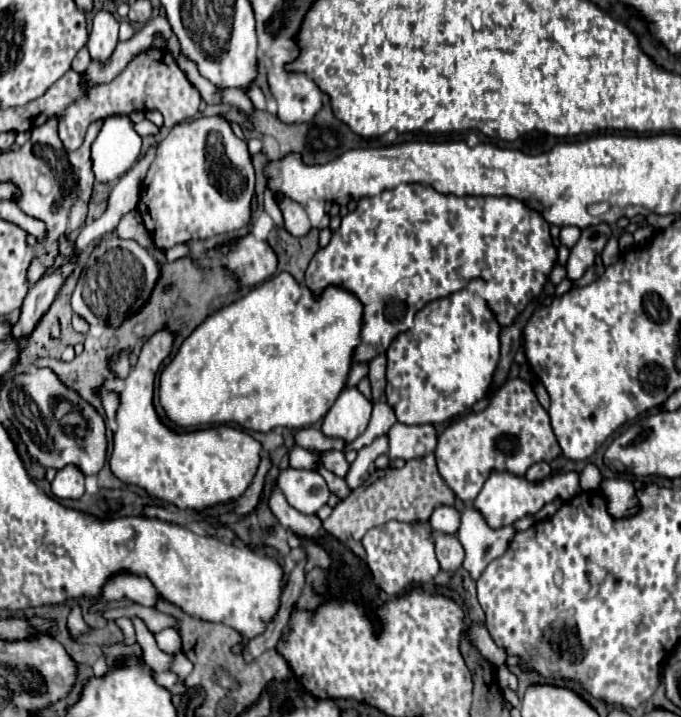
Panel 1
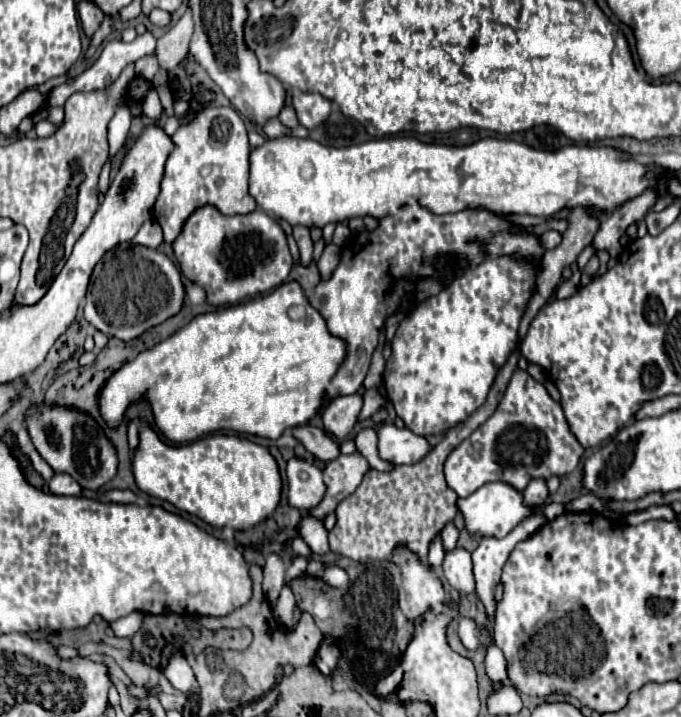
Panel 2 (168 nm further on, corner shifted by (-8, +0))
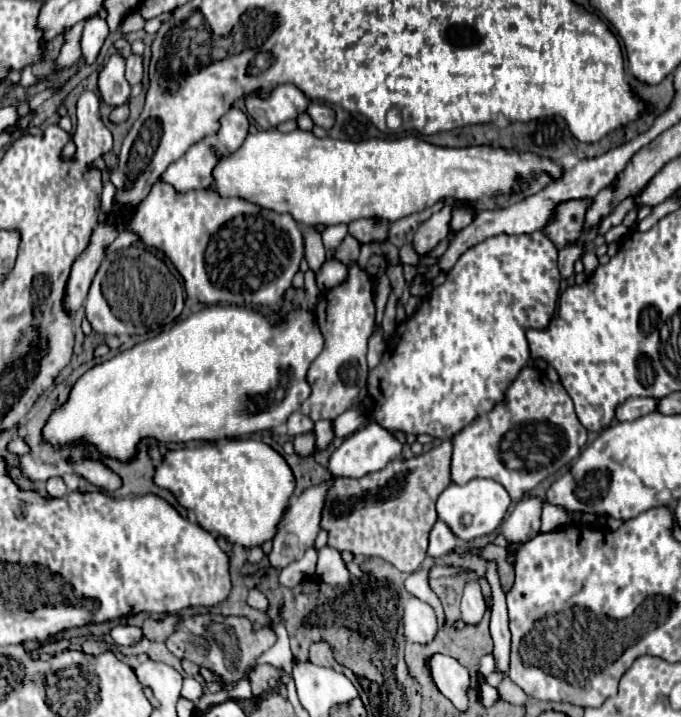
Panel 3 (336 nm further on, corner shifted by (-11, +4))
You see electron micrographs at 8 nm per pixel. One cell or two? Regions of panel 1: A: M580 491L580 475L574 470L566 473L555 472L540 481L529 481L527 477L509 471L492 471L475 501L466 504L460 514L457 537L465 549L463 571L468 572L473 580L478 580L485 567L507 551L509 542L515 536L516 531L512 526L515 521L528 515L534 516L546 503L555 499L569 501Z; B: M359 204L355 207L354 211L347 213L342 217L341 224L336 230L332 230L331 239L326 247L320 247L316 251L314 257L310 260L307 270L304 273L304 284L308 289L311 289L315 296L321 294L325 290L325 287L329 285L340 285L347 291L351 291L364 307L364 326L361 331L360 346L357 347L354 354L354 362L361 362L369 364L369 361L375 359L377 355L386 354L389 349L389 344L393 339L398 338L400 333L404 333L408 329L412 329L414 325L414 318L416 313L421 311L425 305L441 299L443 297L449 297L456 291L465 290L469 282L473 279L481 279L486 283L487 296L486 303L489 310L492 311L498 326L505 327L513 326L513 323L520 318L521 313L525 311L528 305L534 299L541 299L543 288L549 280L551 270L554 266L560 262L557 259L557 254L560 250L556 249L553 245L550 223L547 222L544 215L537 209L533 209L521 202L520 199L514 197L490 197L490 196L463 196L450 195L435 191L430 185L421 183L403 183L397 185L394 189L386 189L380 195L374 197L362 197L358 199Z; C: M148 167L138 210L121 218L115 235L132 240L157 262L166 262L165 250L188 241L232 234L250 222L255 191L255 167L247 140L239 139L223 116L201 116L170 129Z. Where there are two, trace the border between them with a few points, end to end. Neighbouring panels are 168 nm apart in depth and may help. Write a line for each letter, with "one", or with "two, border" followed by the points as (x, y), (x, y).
A: two, border (472, 503), (490, 526), (511, 526)
B: one
C: two, border (138, 210), (150, 238), (164, 250)

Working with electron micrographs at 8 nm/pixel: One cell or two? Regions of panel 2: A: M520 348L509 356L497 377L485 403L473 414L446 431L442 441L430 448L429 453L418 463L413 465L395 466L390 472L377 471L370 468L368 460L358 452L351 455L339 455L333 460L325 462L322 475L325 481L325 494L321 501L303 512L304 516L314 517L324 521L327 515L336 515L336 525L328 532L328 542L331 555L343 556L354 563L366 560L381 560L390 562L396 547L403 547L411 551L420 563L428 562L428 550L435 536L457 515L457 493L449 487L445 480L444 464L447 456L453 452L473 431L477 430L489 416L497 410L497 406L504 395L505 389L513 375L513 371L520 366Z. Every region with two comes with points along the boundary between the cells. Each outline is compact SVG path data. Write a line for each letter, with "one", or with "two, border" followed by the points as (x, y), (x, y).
A: two, border (370, 468), (362, 475), (359, 484), (334, 509), (334, 512)

